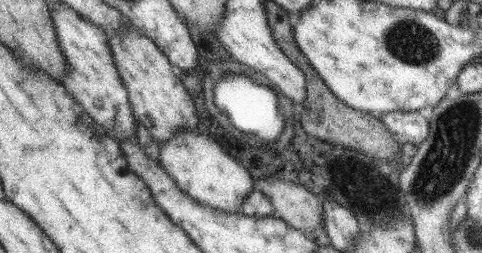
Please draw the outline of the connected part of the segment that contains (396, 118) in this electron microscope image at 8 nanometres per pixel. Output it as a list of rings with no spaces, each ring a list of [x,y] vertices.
[[[390,111],[378,117],[386,129],[403,142],[416,147],[428,135],[428,119],[416,111]]]

